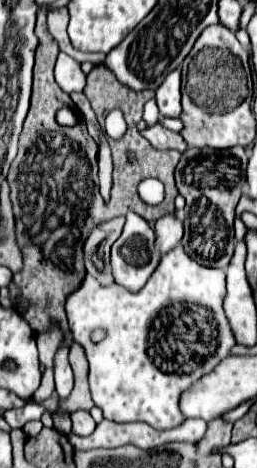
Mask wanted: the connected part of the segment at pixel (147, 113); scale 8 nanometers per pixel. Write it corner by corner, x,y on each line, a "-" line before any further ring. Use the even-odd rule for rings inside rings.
154,100
146,102
146,106
144,106
144,122
146,122
146,126
148,126
148,128
156,124
158,116
160,116
160,114
158,114
158,108
156,108
156,102
154,102

